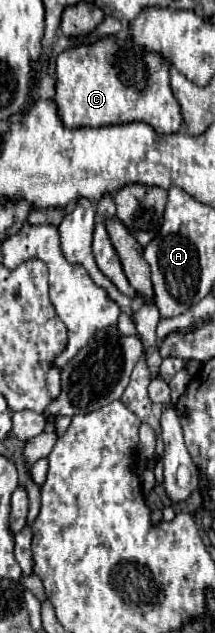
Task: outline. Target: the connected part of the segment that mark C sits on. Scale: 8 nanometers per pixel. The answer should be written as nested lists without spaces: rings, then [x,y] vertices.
[[[126,28],[98,42],[80,44],[58,54],[54,102],[62,124],[68,128],[126,122],[146,122],[158,134],[172,134],[182,128],[180,104],[170,90],[166,60],[134,44]]]

